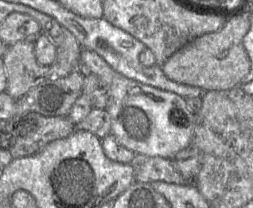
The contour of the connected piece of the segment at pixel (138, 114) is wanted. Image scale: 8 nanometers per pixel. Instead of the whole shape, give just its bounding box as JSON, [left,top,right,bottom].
[80,48,194,159]

